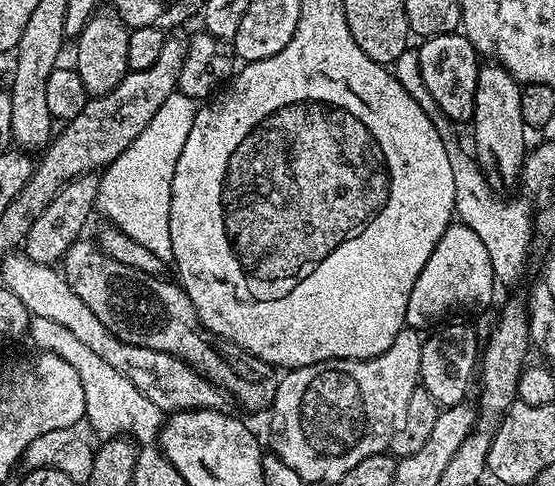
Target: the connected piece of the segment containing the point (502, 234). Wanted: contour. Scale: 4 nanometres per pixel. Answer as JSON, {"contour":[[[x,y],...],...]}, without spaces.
{"contour":[[[407,49],[397,58],[396,63],[392,64],[391,70],[396,75],[397,80],[421,102],[421,108],[432,115],[433,124],[447,149],[447,157],[451,161],[451,173],[455,176],[455,205],[453,210],[456,218],[467,229],[474,230],[479,236],[479,241],[487,248],[487,257],[491,257],[491,269],[493,278],[498,284],[517,283],[521,279],[521,274],[525,271],[525,262],[529,259],[529,246],[535,240],[535,223],[521,207],[508,207],[500,199],[498,192],[490,183],[485,180],[485,174],[481,172],[476,158],[472,154],[465,155],[461,148],[461,143],[457,140],[454,124],[450,119],[437,109],[431,93],[427,91],[427,85],[423,83],[423,73],[419,73],[419,57],[416,50]]]}

